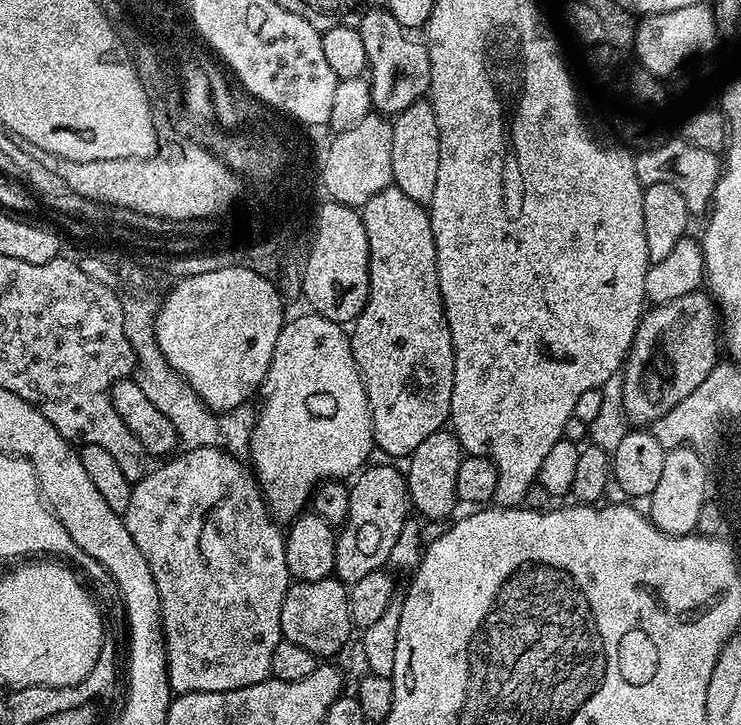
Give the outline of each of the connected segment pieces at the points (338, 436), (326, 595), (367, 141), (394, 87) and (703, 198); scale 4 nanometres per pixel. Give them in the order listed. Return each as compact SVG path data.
M315 314L308 316L296 316L287 321L278 334L278 342L274 342L274 354L270 358L268 376L262 385L262 396L264 392L264 405L259 405L256 425L250 438L250 446L247 455L252 456L251 471L256 477L256 483L260 485L260 493L264 496L264 502L268 505L272 519L277 522L291 522L309 507L314 493L325 482L340 482L353 474L359 473L369 463L368 455L374 452L374 441L372 438L372 411L368 408L368 395L364 389L364 379L360 377L360 371L356 365L356 359L352 353L352 342L349 333L341 325L330 322L326 318Z
M335 578L318 582L297 580L289 583L286 598L282 598L281 637L303 646L318 658L332 658L335 652L343 650L344 643L351 638L352 632L354 633L348 594L349 589L344 581Z
M369 114L357 125L332 136L324 157L318 166L318 178L329 201L359 209L374 194L392 184L390 150L392 149L392 125L378 114Z
M368 10L368 20L360 16L359 21L368 24L362 42L368 55L366 79L372 95L372 108L385 117L395 117L428 92L430 60L427 47L421 41L419 44L416 40L407 40L405 29L387 10Z
M683 138L667 140L635 153L634 170L638 174L638 182L645 188L659 184L674 186L674 190L678 190L678 194L686 198L689 213L693 217L703 217L713 203L722 177L721 157L715 152L696 148Z

